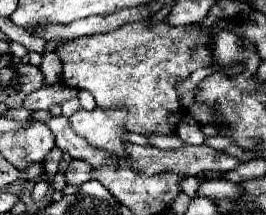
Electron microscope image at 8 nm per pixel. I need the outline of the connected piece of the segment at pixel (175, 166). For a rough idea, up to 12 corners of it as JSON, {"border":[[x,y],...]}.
{"border":[[128,144],[132,168],[156,172],[228,172],[240,160],[206,144],[160,150]]}

